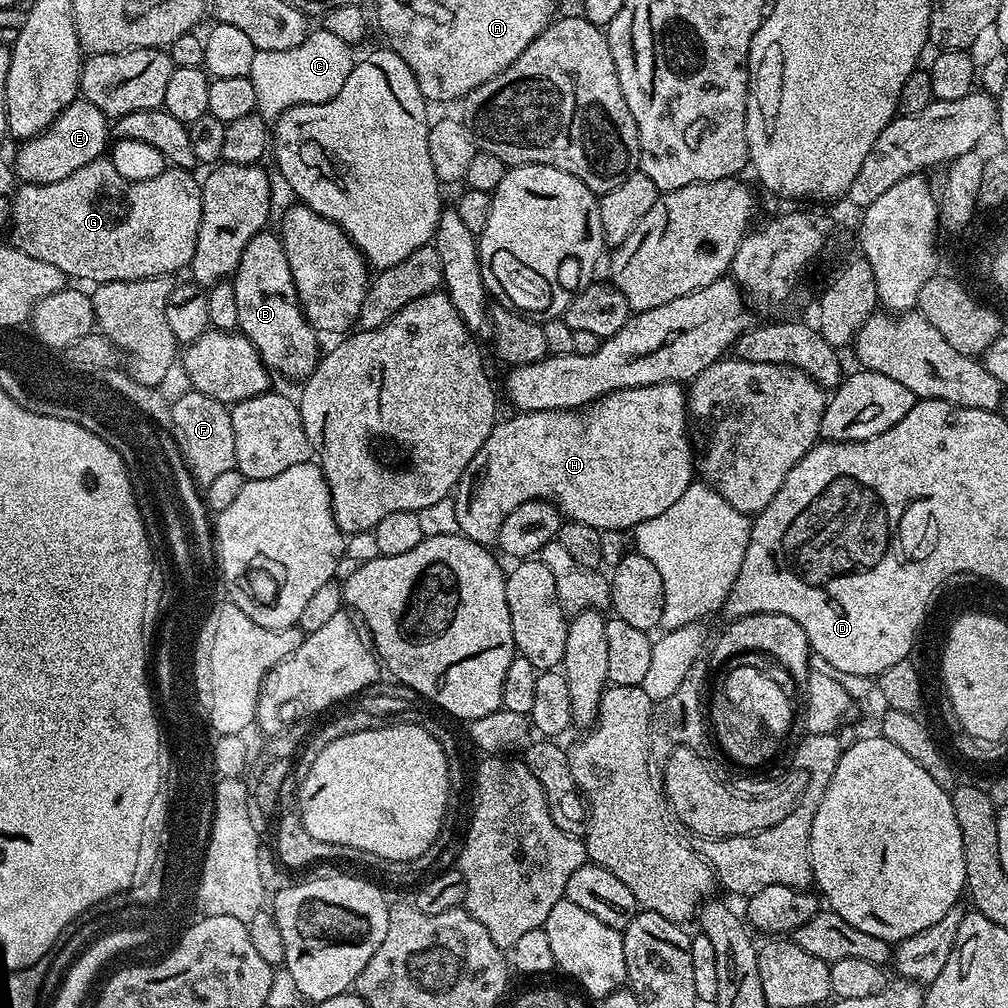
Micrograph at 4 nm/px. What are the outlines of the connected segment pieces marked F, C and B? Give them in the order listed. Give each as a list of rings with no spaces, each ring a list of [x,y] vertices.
[[[191,390],[182,398],[172,402],[173,426],[176,444],[188,463],[188,472],[201,486],[214,482],[214,478],[235,469],[234,458],[234,426],[229,405],[220,400],[210,398],[206,394]]]
[[[323,30],[309,31],[306,39],[298,46],[290,50],[278,50],[277,52],[258,52],[254,54],[254,62],[250,66],[248,76],[254,82],[254,94],[256,95],[256,112],[263,120],[275,122],[286,110],[290,110],[299,104],[321,104],[338,93],[344,91],[354,72],[353,49],[342,39],[335,37],[330,32]]]
[[[275,231],[259,232],[246,242],[246,250],[242,250],[242,258],[230,281],[238,306],[239,331],[256,347],[269,373],[276,375],[277,372],[297,382],[307,380],[321,360],[322,349],[316,341],[316,329],[300,308],[290,262],[286,262],[284,244]]]

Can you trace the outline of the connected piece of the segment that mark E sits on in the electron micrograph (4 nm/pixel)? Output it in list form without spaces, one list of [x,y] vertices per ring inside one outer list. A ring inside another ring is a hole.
[[[78,98],[58,114],[55,122],[41,136],[33,136],[19,145],[14,172],[25,184],[62,182],[62,178],[74,174],[74,170],[101,159],[107,144],[110,144],[109,117],[89,100]]]

